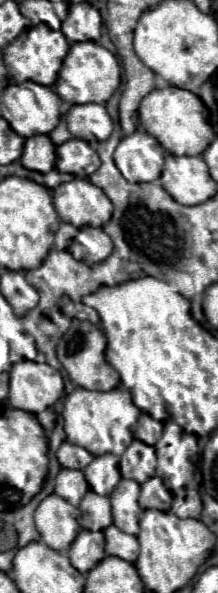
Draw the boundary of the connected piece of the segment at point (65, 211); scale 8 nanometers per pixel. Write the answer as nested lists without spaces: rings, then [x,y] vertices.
[[[72,179],[52,191],[52,201],[58,217],[74,227],[102,227],[112,213],[112,203],[100,187],[88,179]]]

